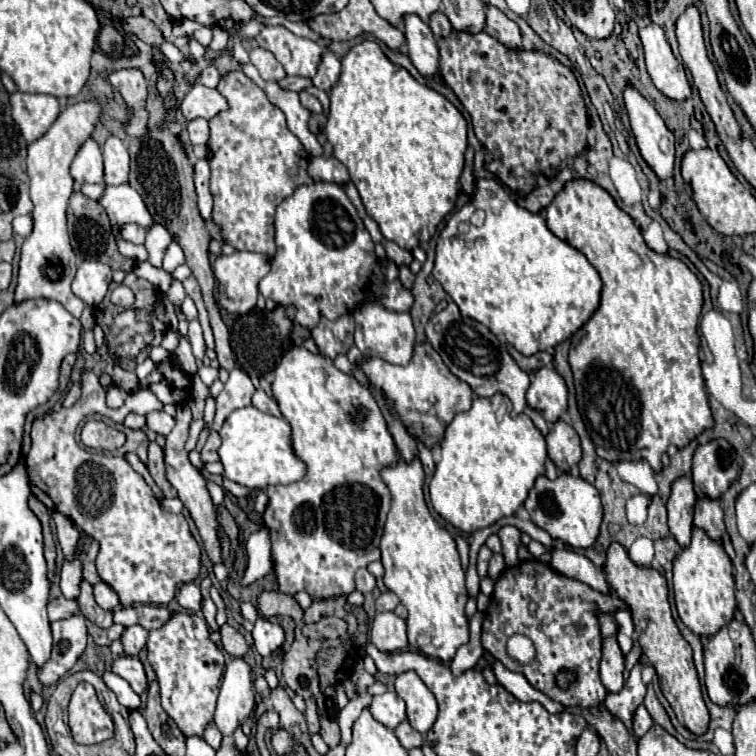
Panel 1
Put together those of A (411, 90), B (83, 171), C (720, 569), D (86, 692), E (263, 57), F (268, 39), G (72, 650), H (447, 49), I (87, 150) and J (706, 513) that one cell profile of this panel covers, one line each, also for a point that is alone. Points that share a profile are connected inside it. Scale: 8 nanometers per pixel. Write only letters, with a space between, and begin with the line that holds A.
A
B I
C
D
E
F
G
H
J

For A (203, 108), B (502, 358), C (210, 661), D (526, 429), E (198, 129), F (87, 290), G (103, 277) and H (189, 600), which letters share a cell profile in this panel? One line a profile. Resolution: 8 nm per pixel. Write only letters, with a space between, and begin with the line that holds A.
A
B
C
D
E
F G
H

